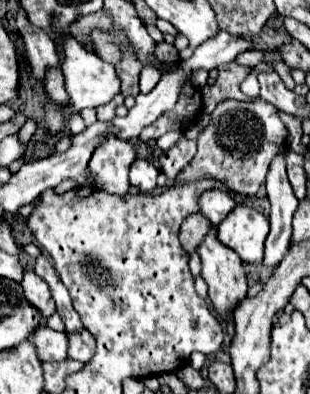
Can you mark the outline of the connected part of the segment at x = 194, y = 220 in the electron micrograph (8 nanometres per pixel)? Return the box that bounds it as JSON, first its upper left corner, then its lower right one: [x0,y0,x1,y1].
[180,214,210,254]

